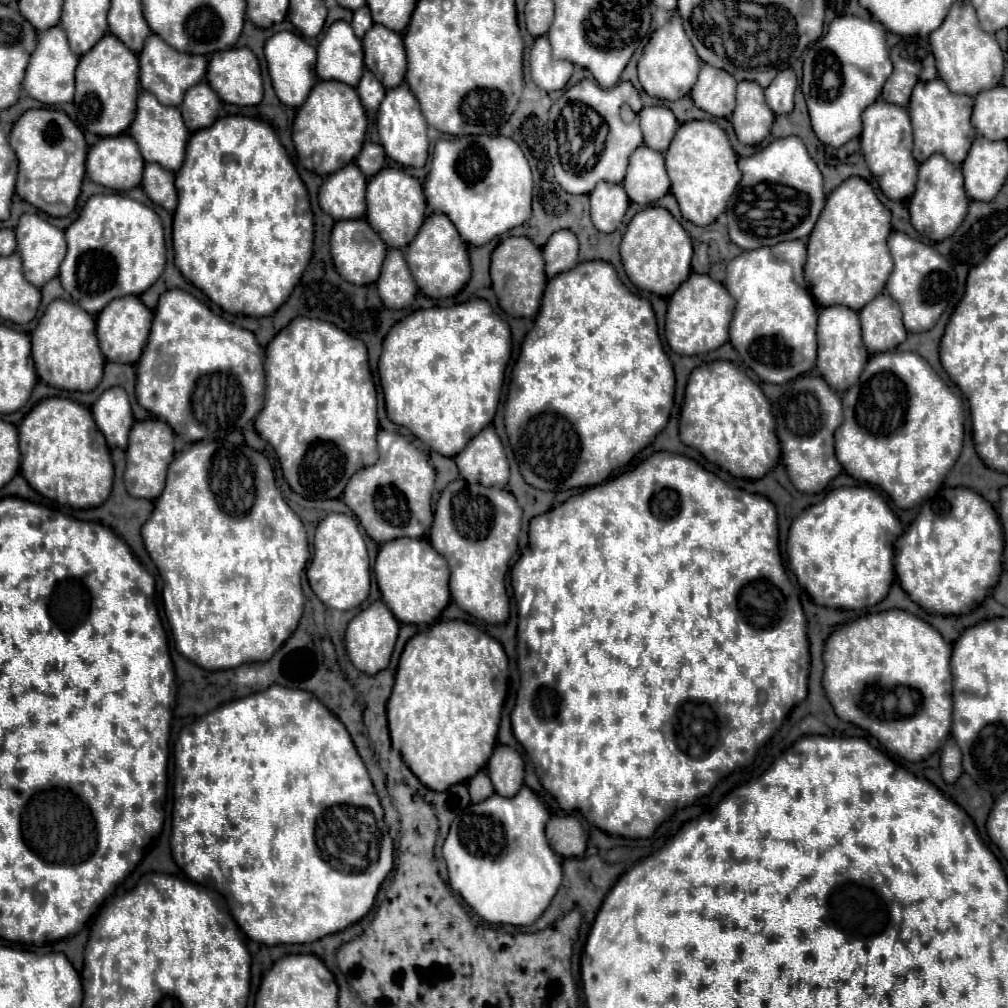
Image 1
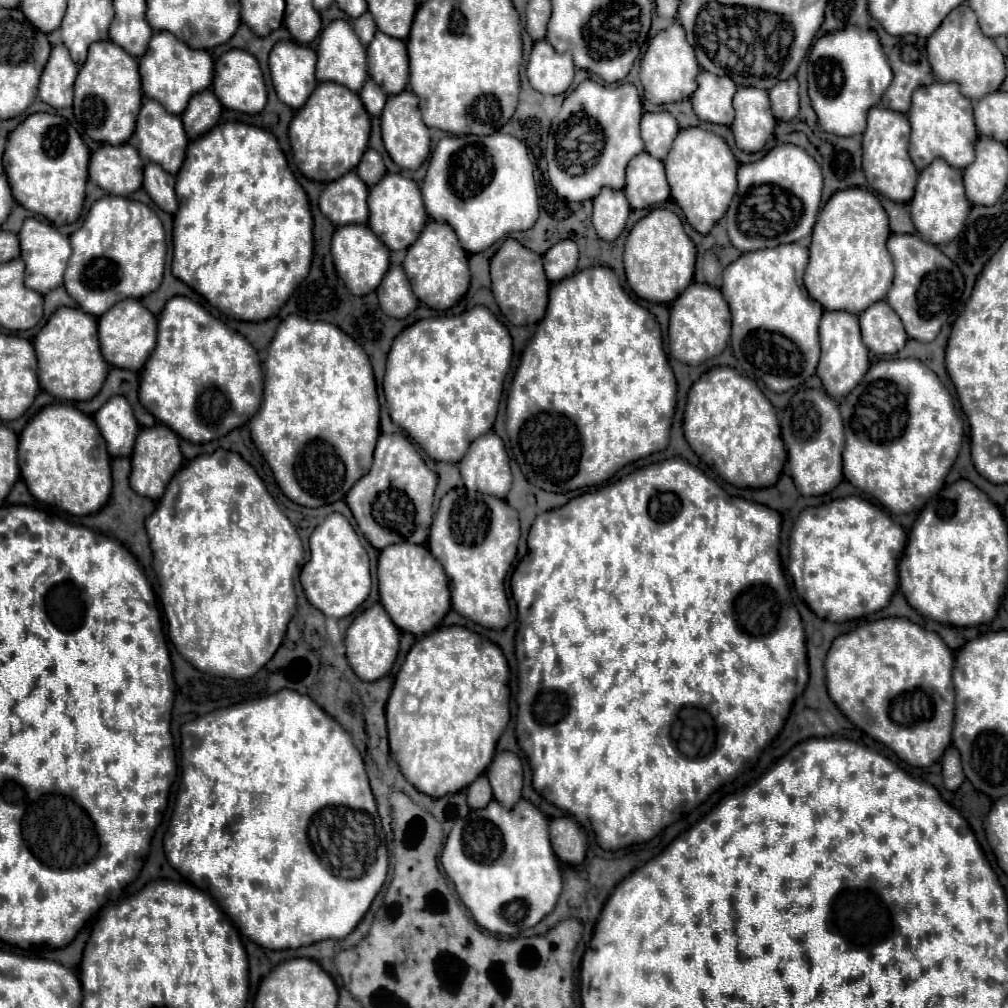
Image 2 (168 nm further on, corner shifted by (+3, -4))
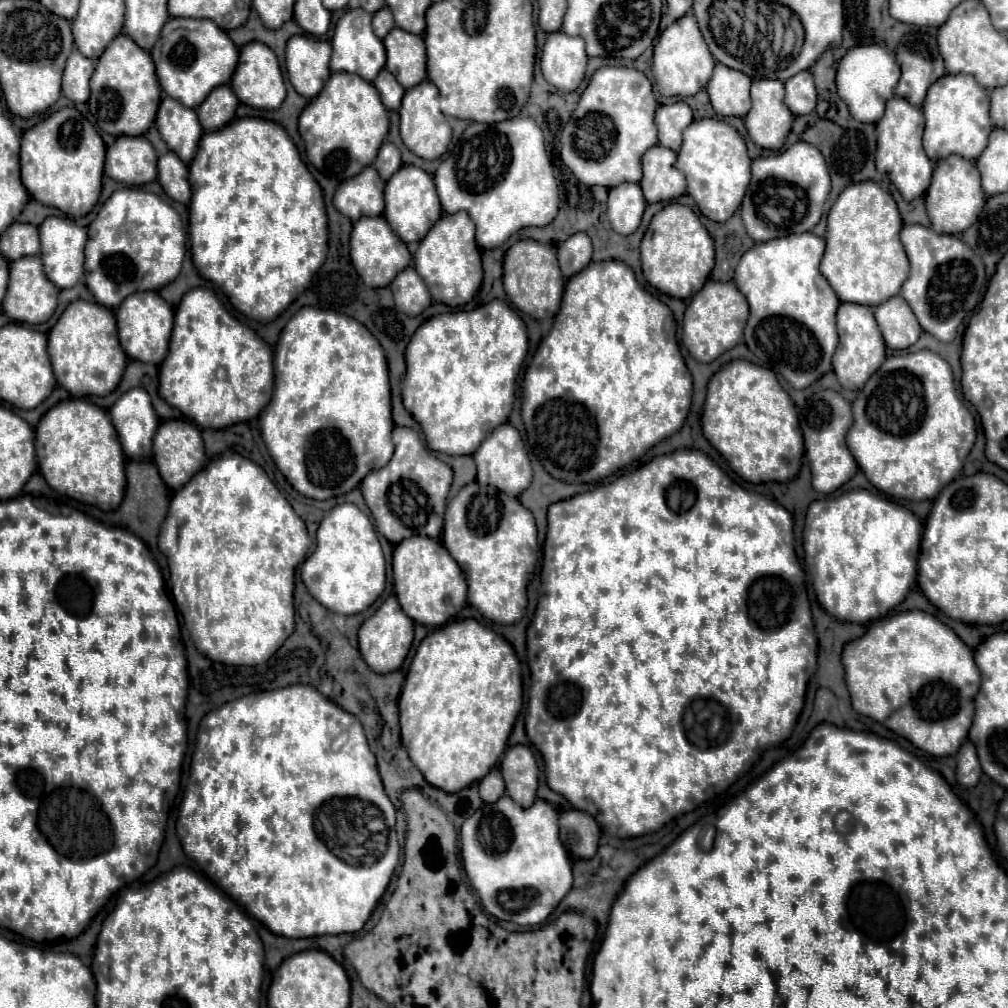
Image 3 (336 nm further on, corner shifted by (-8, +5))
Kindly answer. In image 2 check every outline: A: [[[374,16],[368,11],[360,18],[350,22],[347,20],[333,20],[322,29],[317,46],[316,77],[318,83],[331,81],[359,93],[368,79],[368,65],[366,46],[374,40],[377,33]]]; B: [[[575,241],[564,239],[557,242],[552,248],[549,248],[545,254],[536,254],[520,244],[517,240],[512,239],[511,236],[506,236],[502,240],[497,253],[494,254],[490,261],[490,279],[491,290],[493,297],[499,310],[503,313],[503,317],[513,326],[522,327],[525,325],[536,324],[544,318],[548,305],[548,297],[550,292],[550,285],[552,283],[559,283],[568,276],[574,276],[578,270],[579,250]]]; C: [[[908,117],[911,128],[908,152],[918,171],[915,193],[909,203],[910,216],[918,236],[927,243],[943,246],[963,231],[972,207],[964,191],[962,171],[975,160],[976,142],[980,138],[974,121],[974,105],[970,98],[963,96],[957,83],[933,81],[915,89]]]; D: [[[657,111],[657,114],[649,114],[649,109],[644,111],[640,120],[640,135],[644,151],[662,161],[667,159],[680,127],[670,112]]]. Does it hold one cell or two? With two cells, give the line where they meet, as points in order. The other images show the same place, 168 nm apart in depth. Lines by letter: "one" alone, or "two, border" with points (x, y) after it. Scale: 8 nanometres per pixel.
A: two, border (353, 22), (351, 27), (365, 46)
B: two, border (542, 255), (541, 261), (544, 274), (551, 283)
C: two, border (962, 170), (952, 167), (942, 158), (935, 158), (918, 171)
D: one

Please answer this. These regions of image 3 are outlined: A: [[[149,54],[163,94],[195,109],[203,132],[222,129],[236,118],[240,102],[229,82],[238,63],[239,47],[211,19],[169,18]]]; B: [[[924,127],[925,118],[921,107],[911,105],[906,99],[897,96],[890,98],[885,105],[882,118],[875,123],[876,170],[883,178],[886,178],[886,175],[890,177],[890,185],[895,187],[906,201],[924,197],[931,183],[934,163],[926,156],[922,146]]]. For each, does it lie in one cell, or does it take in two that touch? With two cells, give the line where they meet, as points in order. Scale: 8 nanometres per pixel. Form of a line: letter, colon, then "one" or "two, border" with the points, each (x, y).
A: two, border (228, 83), (216, 86), (194, 108)
B: one

